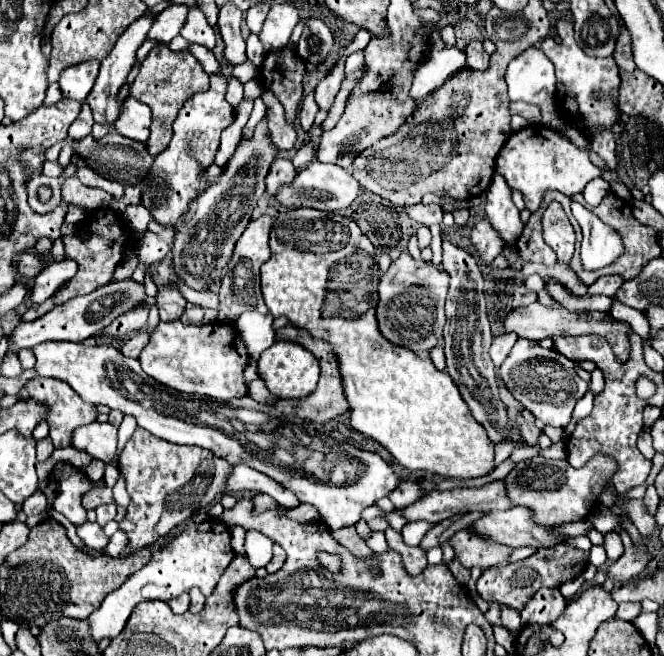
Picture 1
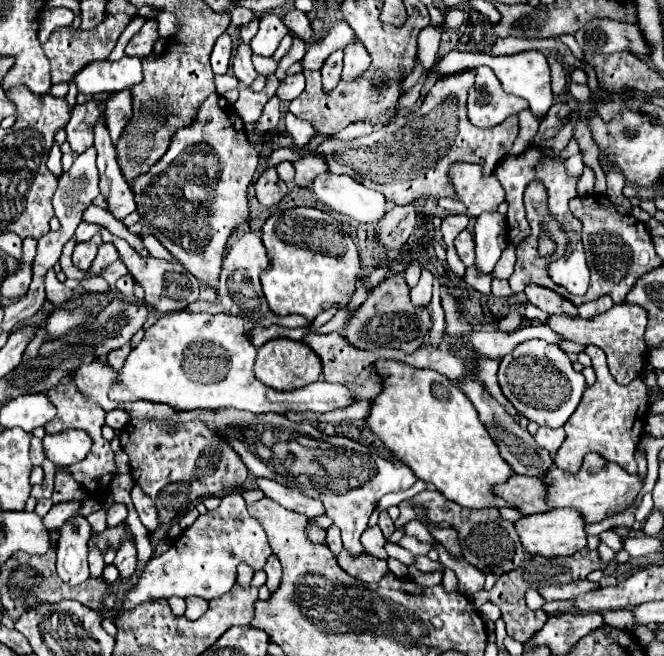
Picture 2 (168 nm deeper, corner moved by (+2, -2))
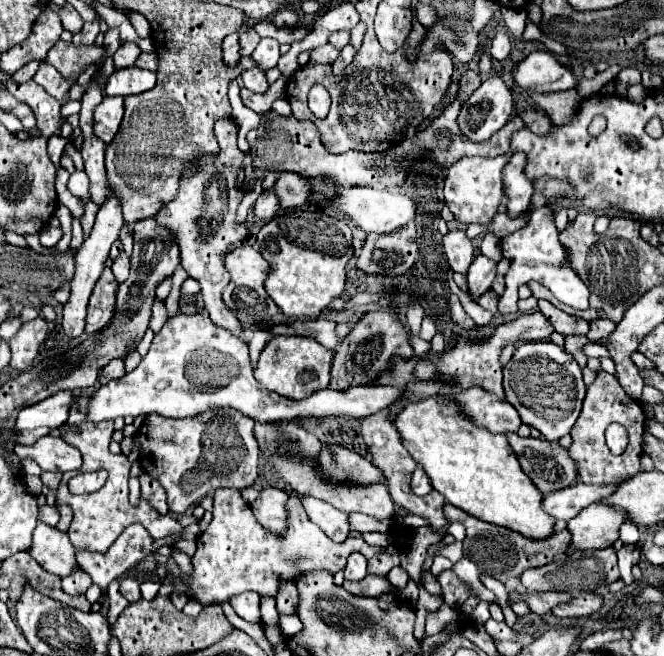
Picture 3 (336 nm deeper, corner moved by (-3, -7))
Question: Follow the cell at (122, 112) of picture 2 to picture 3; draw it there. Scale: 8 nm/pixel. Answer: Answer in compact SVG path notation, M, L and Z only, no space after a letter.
M103 96L103 102L93 110L93 134L109 144L123 120L123 98Z

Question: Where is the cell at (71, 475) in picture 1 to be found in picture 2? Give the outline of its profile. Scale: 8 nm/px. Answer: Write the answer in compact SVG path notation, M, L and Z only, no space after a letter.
M84 515L70 517L60 527L58 539L58 575L68 585L78 585L90 577L88 571L88 539L92 527Z

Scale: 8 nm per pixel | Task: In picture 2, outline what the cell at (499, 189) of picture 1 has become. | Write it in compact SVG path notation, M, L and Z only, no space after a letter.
M498 211L482 213L474 225L474 241L476 241L476 267L484 273L490 273L508 243L506 217Z

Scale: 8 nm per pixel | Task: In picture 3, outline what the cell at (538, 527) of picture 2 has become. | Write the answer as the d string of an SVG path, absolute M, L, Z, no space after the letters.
M593 504L581 510L569 520L569 532L573 534L573 546L569 550L597 550L607 548L619 540L619 528L627 520L627 514L619 506Z

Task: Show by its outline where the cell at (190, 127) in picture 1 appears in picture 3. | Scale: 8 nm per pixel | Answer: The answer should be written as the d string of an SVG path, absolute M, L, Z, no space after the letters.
M231 118L219 120L215 124L215 134L221 146L221 152L217 158L201 158L197 168L191 168L191 172L185 172L185 178L181 180L181 190L173 202L161 208L161 212L155 216L159 226L167 226L173 230L179 248L181 248L181 266L189 272L191 278L195 278L201 284L201 298L205 302L205 310L215 326L229 330L237 338L245 340L243 328L235 314L223 304L221 292L229 282L229 274L223 268L223 256L227 252L229 244L235 244L247 236L245 224L235 224L235 212L241 202L241 198L247 194L247 188L237 188L237 172L243 166L245 168L245 186L249 184L253 176L251 166L251 154L243 154L237 148L237 128Z

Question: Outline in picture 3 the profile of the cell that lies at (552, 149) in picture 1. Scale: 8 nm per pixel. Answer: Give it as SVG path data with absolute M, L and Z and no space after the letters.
M543 206L543 208L535 208L529 214L529 222L525 228L507 234L505 238L501 238L501 248L503 248L503 256L509 260L509 272L505 274L505 292L499 298L499 314L511 314L517 312L517 290L523 284L529 284L531 280L541 282L543 286L547 286L553 296L571 306L571 308L585 308L589 306L589 290L587 286L577 278L577 274L573 274L573 270L569 270L569 266L563 266L565 260L565 250L561 250L561 242L559 242L559 232L555 230L555 222L553 222L553 212L551 208Z

